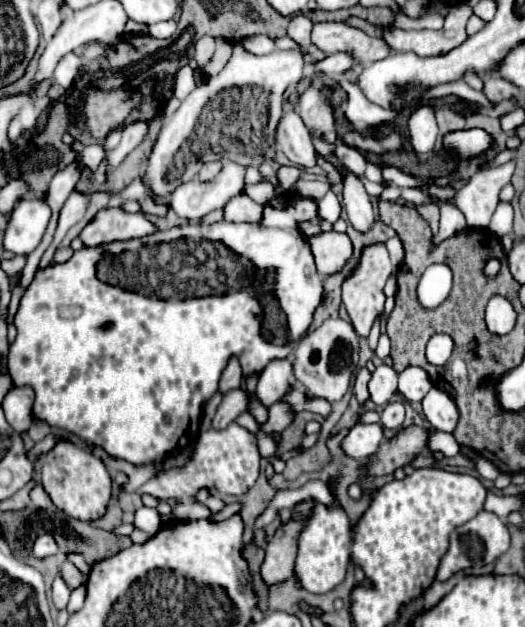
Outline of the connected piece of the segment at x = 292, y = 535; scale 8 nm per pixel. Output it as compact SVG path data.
M313 498L299 502L291 510L291 518L287 524L279 526L275 536L267 542L265 548L265 562L261 566L263 580L271 586L275 582L283 582L295 572L295 556L297 556L297 542L305 522L309 520L313 506L317 502Z

